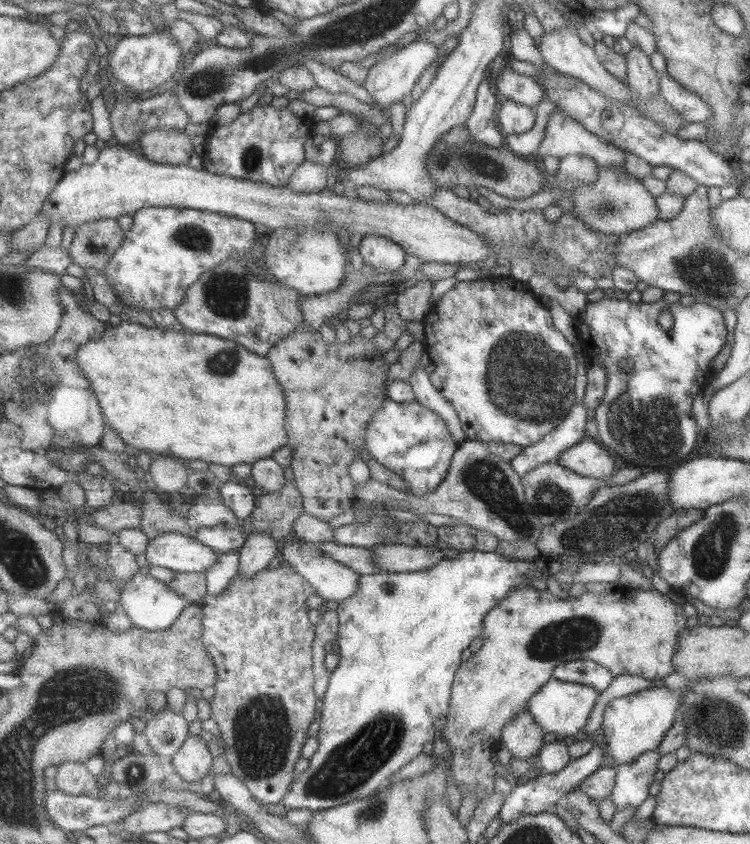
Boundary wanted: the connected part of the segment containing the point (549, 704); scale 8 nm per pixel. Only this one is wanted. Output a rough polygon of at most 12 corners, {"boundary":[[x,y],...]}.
{"boundary":[[553,678],[530,700],[547,734],[574,740],[600,693]]}

